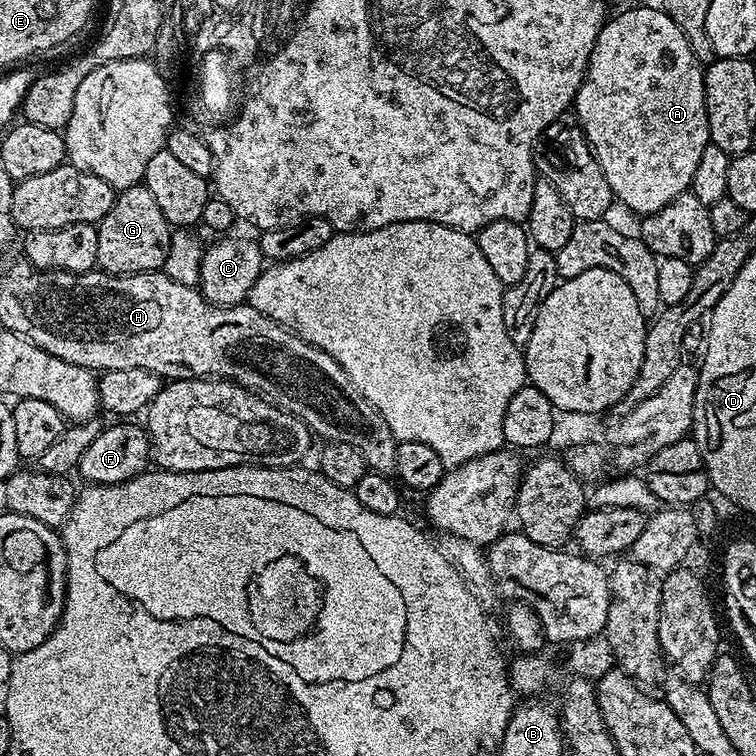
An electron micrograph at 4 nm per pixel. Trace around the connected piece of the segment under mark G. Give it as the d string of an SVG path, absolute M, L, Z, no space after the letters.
M143 182L121 188L116 193L115 202L98 225L96 268L112 276L161 271L170 254L173 231L166 214L162 214L158 201L150 195L150 190Z

